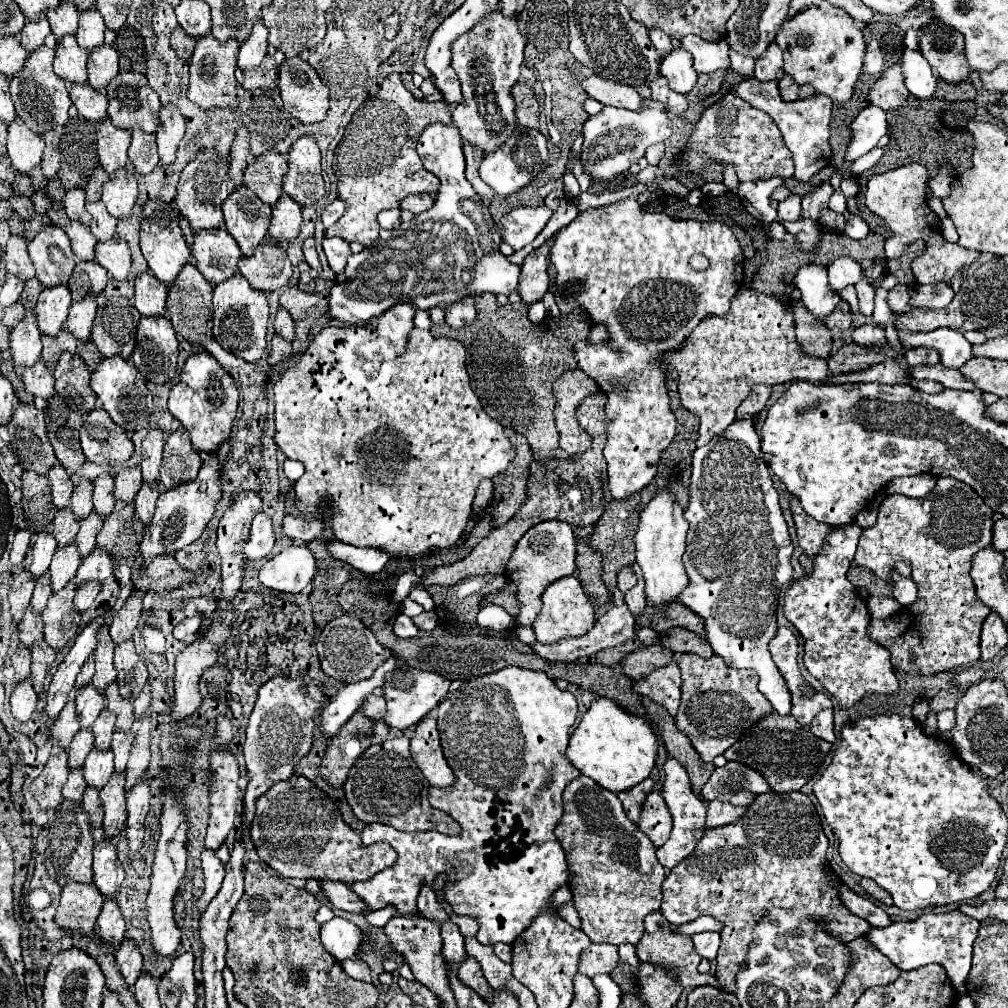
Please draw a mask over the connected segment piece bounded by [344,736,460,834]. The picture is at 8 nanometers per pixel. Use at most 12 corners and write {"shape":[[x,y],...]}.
{"shape":[[410,738],[370,746],[344,796],[364,824],[458,834],[428,802]]}

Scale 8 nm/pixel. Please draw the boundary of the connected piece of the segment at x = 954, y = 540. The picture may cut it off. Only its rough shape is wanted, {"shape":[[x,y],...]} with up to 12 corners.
{"shape":[[938,478],[890,494],[854,560],[912,562],[918,600],[868,638],[896,664],[970,666],[990,608],[970,562],[994,512]]}

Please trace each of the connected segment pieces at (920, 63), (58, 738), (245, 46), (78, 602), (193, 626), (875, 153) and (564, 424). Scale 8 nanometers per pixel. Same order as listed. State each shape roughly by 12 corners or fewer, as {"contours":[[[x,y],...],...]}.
{"contours":[[[902,50],[904,84],[910,94],[930,98],[936,78],[920,52]],[[74,700],[50,728],[50,744],[68,750],[80,730]],[[256,20],[248,40],[238,48],[238,68],[264,60],[268,28]],[[100,582],[82,584],[74,606],[86,612],[100,592]],[[200,614],[184,618],[174,628],[174,638],[190,644],[198,638]],[[876,147],[852,162],[850,171],[860,175],[882,157],[883,149]],[[580,368],[554,382],[560,448],[586,452],[592,436],[578,424],[576,406],[598,384]]]}

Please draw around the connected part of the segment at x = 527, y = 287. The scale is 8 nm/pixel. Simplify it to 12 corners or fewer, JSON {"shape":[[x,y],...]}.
{"shape":[[550,242],[526,256],[516,292],[522,302],[542,300],[550,286]]}

